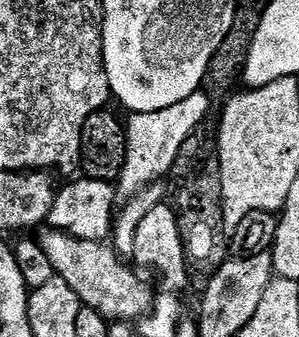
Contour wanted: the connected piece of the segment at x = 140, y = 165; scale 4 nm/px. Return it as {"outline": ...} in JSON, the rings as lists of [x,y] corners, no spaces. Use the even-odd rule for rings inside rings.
{"outline":[[[201,90],[190,94],[182,102],[174,106],[166,106],[166,110],[153,112],[134,112],[126,120],[128,149],[126,162],[118,181],[118,192],[127,198],[138,194],[147,184],[163,181],[171,173],[174,162],[182,150],[182,146],[190,137],[197,135],[200,123],[208,116],[207,91]]]}

